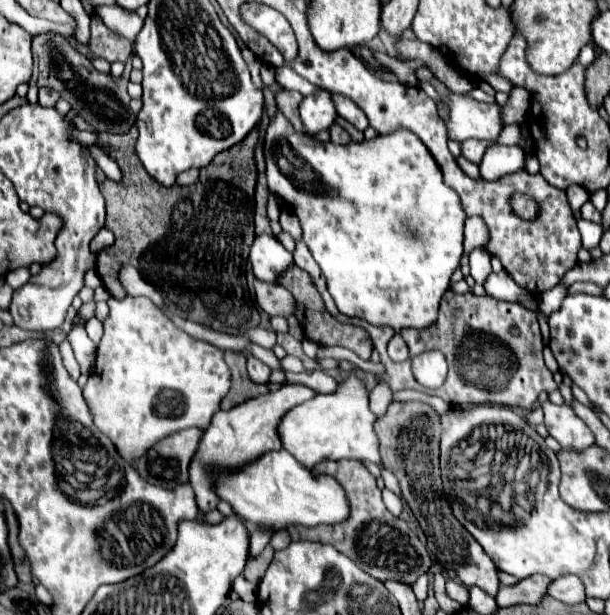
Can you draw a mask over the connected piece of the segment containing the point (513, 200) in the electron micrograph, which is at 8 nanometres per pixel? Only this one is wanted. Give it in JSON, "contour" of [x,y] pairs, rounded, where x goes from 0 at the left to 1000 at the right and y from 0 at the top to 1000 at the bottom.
{"contour":[[[843,314],[836,320],[836,337],[839,343],[862,359],[875,359],[882,353],[882,330],[875,330],[875,324],[869,324],[866,317],[849,317]]]}

